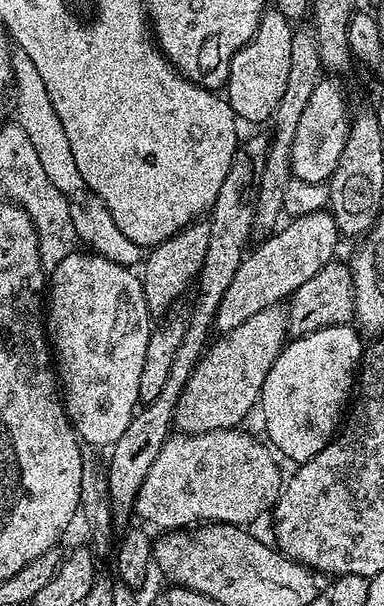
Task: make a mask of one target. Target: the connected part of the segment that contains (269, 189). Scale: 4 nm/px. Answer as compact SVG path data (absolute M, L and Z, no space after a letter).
M310 26L298 28L293 37L293 50L289 57L289 78L285 84L285 94L277 104L273 116L275 131L271 139L271 148L265 161L264 172L261 173L259 199L256 202L256 232L271 233L276 230L279 215L284 214L283 202L285 189L293 181L291 174L291 146L293 137L297 137L297 125L301 125L301 113L305 113L305 105L309 105L309 97L313 97L313 89L325 78L325 68L319 56L319 46L314 30Z

